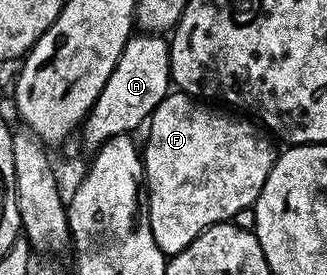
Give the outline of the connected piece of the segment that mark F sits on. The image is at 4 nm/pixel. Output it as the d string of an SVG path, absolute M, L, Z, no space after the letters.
M169 92L146 123L148 139L144 146L142 142L146 213L150 232L154 232L154 240L166 256L182 252L203 230L235 219L235 214L242 213L247 206L249 209L262 192L266 176L270 176L278 157L278 150L272 147L273 139L267 133L259 134L251 126L251 121L223 109L211 110L208 106L211 105L193 98L191 94Z

